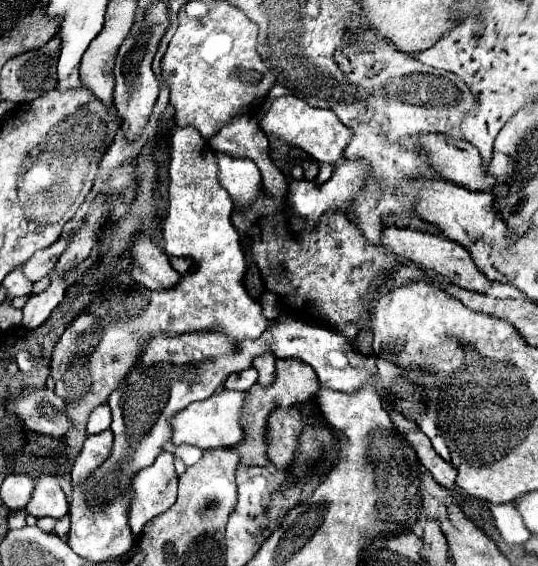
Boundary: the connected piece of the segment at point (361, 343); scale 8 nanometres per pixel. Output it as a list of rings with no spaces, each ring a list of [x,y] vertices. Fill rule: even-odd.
[[[363,330],[357,334],[357,336],[351,341],[351,344],[361,354],[371,355],[372,342],[373,342],[372,333],[370,331]]]

